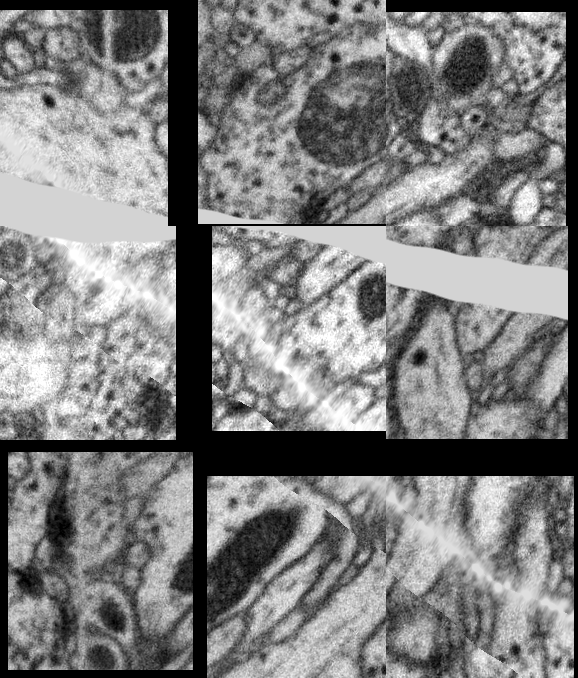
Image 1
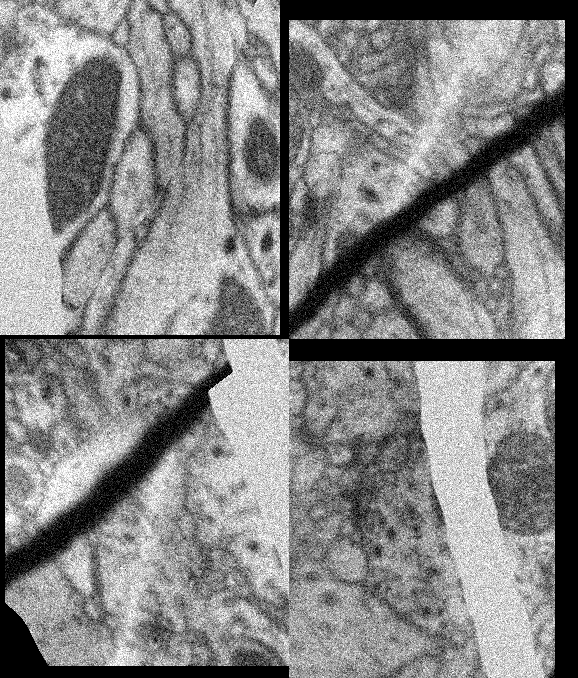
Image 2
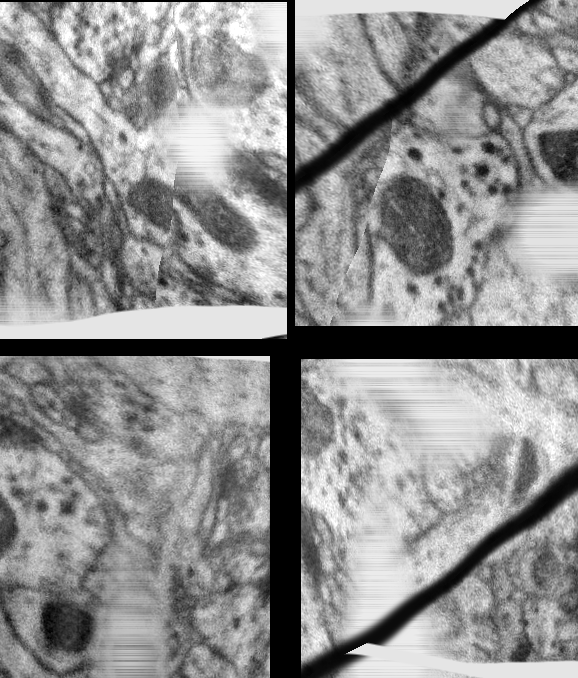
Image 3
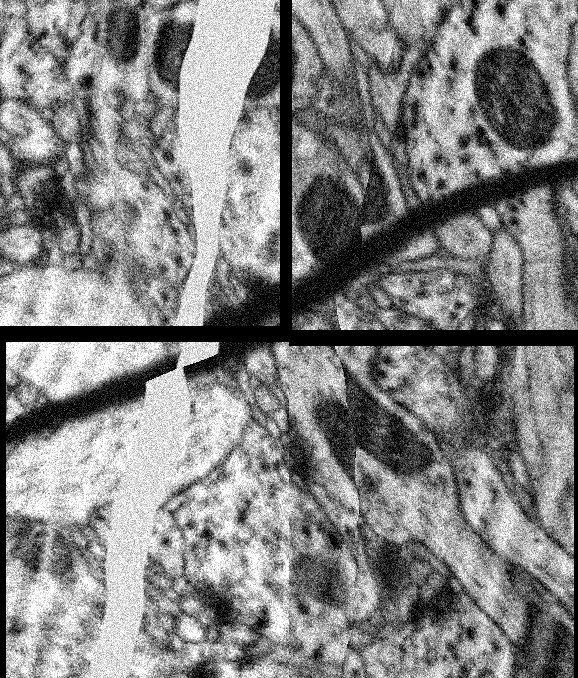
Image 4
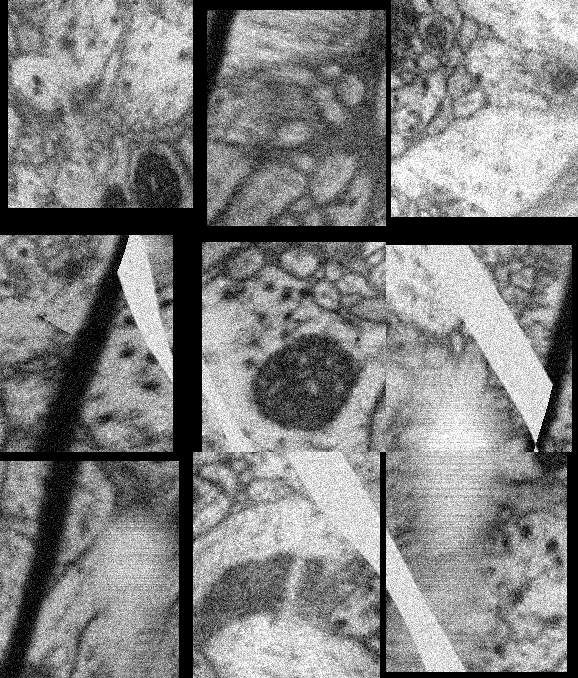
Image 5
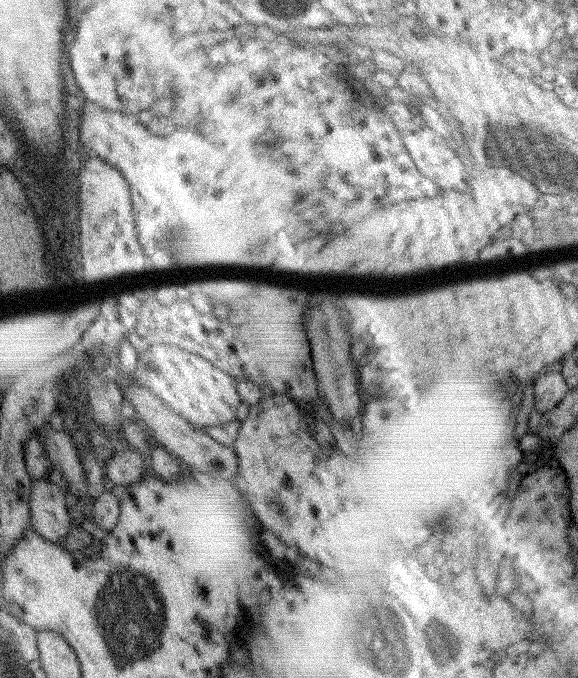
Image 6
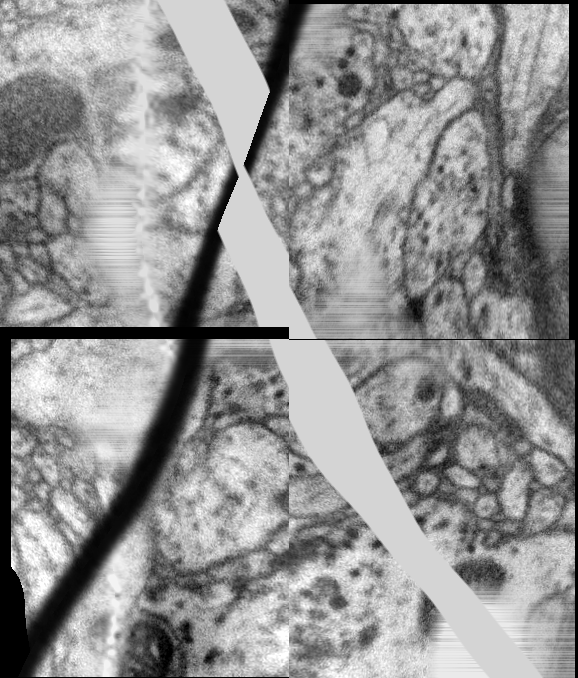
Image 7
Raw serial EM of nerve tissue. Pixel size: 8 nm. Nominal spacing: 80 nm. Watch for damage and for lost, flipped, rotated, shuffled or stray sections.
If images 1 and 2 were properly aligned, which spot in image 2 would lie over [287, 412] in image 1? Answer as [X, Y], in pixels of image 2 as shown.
[23, 25]

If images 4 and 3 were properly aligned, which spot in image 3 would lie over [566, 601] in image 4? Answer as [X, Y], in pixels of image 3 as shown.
[9, 97]

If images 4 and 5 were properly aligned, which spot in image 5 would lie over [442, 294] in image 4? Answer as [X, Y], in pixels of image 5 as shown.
[239, 111]

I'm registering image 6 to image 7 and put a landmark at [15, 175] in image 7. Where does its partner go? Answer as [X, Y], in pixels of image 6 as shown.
[557, 194]

